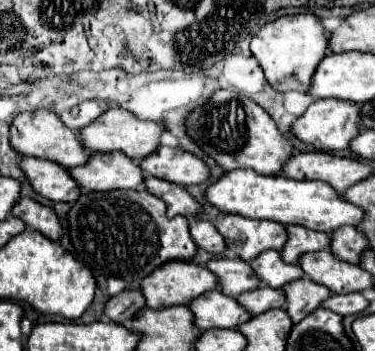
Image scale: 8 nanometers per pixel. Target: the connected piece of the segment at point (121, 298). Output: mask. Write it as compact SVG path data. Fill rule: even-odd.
M122 291L106 301L104 317L114 323L126 325L142 307L146 307L146 303L140 291Z

